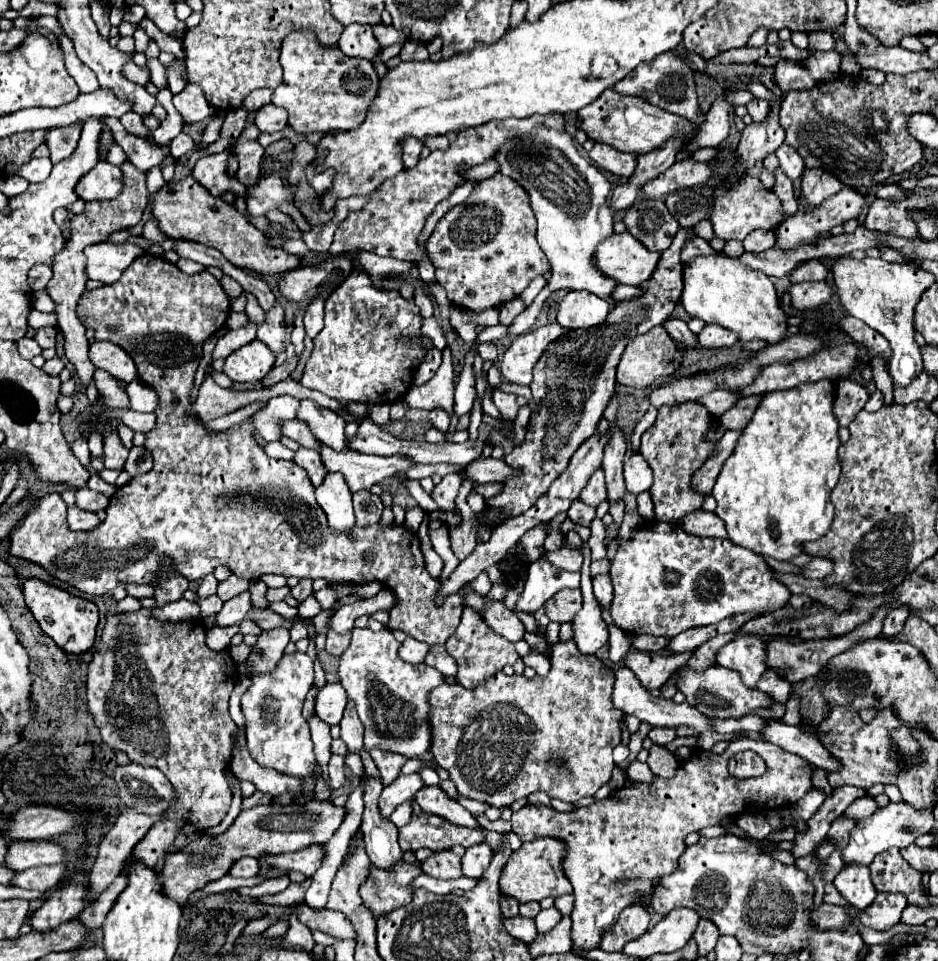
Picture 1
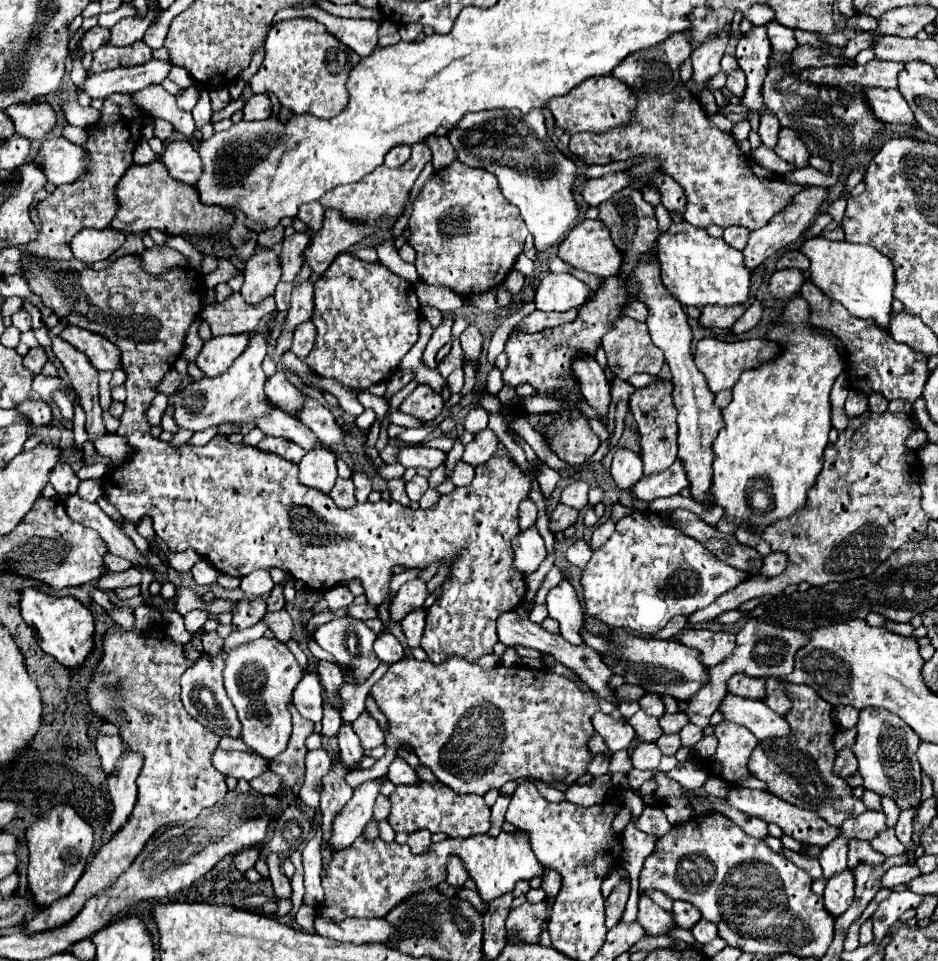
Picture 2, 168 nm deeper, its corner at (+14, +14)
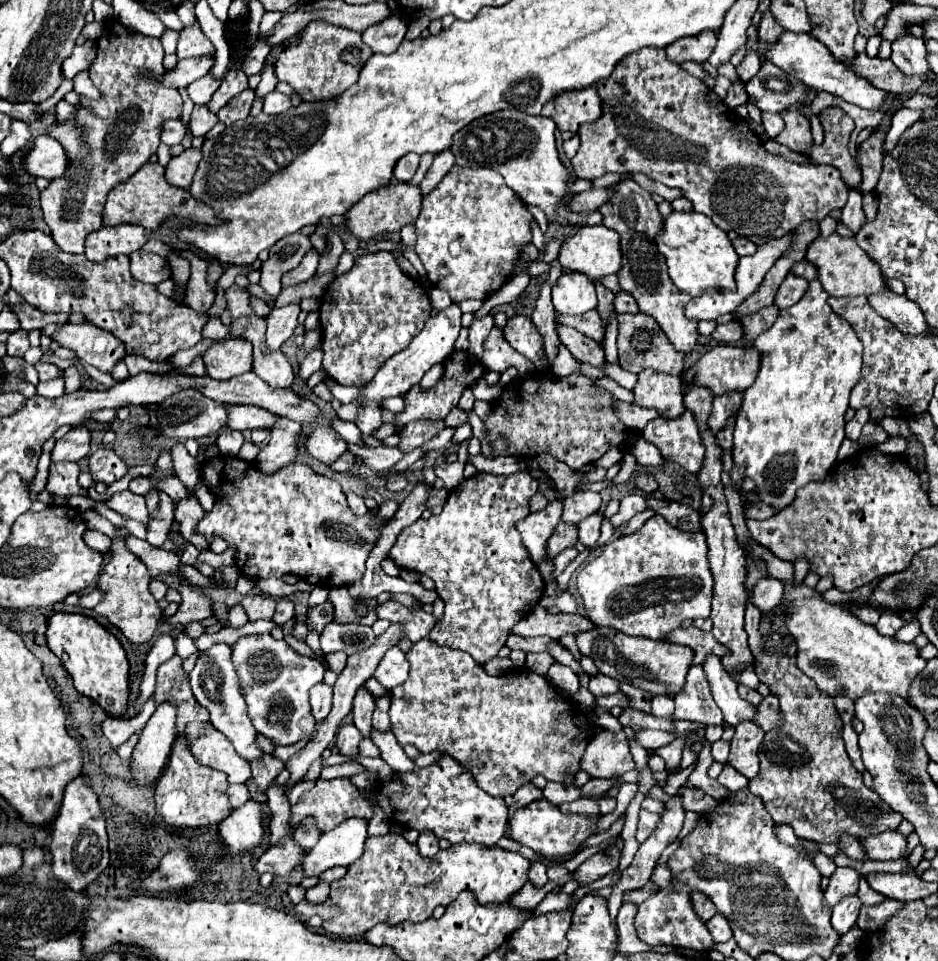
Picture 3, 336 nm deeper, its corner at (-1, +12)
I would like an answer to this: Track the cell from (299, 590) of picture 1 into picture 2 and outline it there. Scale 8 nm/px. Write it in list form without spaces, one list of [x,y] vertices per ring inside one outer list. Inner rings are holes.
[[[283,582],[281,584],[275,584],[269,598],[267,598],[267,610],[269,612],[275,612],[275,610],[283,610],[285,606],[285,600],[283,600]]]

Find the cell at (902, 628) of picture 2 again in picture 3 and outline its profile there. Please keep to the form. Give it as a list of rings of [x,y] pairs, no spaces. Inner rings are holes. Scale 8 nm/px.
[[[893,611],[883,612],[876,624],[877,631],[884,636],[894,636],[906,622]]]

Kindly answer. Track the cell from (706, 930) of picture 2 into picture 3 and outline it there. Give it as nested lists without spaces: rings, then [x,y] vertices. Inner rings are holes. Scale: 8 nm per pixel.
[[[722,914],[712,916],[706,922],[706,926],[708,926],[712,938],[716,938],[716,942],[726,942],[726,940],[732,938],[732,930],[730,930],[730,926],[728,926],[728,922],[726,922],[726,918]]]

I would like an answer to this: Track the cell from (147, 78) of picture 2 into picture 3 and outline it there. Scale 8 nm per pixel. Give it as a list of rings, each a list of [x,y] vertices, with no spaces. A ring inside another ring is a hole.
[[[214,54],[212,56],[200,56],[200,58],[188,58],[188,60],[180,60],[178,66],[174,70],[168,70],[162,78],[164,86],[172,86],[172,88],[182,88],[192,84],[194,80],[206,76],[214,66]]]

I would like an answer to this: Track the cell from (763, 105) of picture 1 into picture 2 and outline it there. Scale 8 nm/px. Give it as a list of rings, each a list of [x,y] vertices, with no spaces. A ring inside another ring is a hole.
[[[735,70],[727,76],[727,88],[733,92],[733,96],[741,98],[745,94],[745,74],[741,70]]]

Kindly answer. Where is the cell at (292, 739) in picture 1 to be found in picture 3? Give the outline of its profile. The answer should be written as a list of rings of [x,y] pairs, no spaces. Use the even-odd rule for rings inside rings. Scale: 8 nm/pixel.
[[[270,634],[244,636],[232,646],[232,664],[240,680],[240,692],[248,706],[248,716],[254,728],[268,736],[276,746],[290,746],[314,732],[316,720],[310,714],[308,690],[324,676],[324,666],[296,654],[286,640],[276,640]]]

